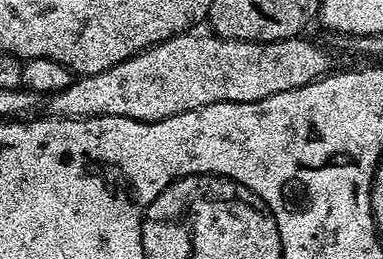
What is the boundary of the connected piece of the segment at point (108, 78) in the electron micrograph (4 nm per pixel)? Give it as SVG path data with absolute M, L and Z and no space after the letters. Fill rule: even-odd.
M206 34L176 36L167 42L159 42L123 62L103 70L99 74L77 76L67 90L48 97L47 109L50 116L62 116L78 120L92 116L118 116L132 120L166 120L187 110L199 110L219 102L259 102L271 98L271 94L283 94L283 90L295 90L307 86L334 71L335 64L325 48L312 44L306 38L276 40L275 42L247 42L246 40L225 40L222 36Z

